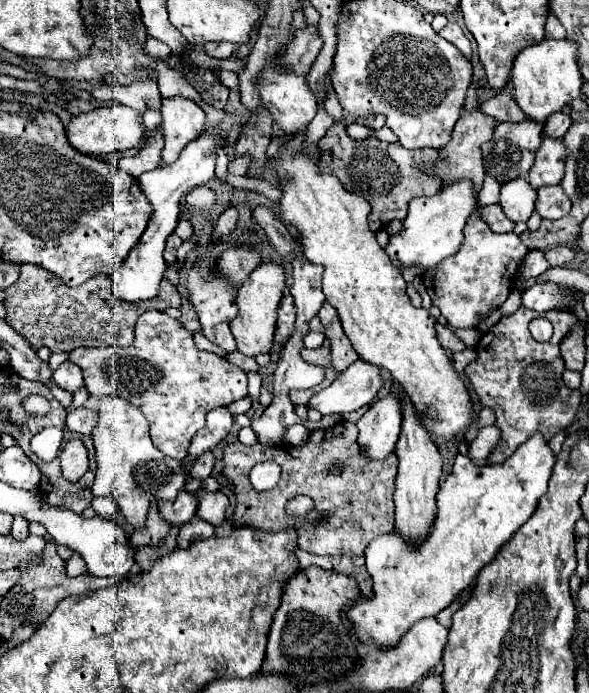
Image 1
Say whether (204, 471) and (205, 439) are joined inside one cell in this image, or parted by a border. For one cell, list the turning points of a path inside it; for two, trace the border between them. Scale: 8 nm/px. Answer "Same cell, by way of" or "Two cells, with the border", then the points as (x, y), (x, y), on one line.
Two cells, with the border (189, 476), (194, 460), (196, 460), (196, 458), (199, 457), (201, 453), (204, 453), (208, 450), (215, 451)

